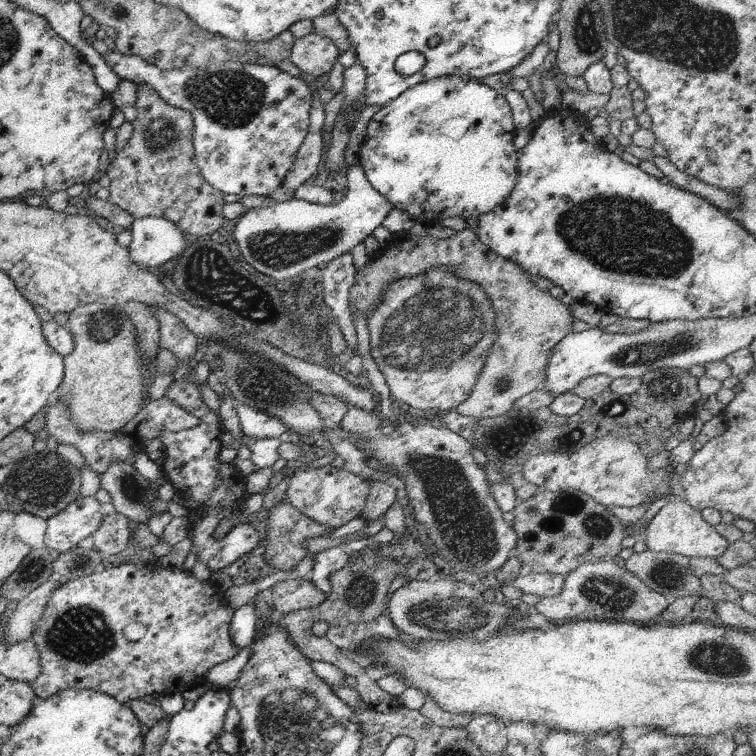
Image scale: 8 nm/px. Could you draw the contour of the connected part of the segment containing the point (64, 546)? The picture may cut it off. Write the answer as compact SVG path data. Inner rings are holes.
M80 496L64 510L47 518L43 538L45 546L60 553L72 550L99 529L105 510L106 506L102 506L94 497Z

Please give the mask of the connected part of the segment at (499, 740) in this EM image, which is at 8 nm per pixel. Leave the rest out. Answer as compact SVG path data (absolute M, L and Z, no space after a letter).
M478 715L464 727L468 738L484 754L501 751L507 745L506 722L490 715Z

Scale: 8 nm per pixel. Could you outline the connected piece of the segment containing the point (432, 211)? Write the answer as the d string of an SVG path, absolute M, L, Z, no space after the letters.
M450 75L449 77L436 77L416 86L406 89L400 96L392 99L390 102L382 106L372 119L368 122L366 134L363 143L357 153L360 166L365 172L368 182L382 195L393 207L412 214L416 220L420 218L428 218L432 222L436 220L444 220L458 216L464 220L468 218L477 218L489 213L496 207L502 205L507 198L515 190L519 172L517 169L517 160L519 150L514 145L514 136L517 134L517 128L513 123L513 111L505 99L497 90L491 89L487 85L478 83L474 79L468 77L460 77Z

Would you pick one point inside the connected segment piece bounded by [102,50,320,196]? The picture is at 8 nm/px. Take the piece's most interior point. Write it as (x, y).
(249, 119)

